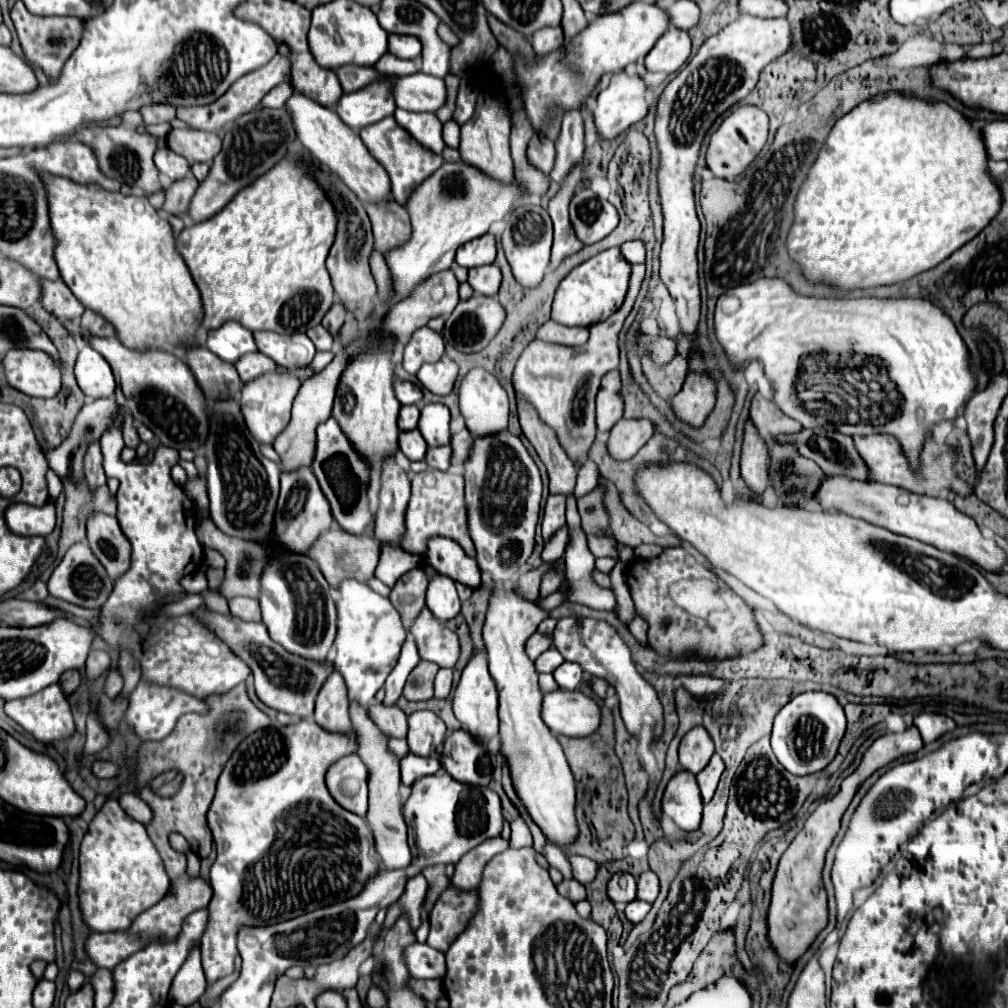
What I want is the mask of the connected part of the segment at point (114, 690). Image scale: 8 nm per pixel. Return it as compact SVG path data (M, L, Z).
M112 667L112 669L108 671L108 679L106 679L106 689L104 689L104 693L106 693L108 697L116 697L120 691L122 691L122 675L118 673L118 667Z

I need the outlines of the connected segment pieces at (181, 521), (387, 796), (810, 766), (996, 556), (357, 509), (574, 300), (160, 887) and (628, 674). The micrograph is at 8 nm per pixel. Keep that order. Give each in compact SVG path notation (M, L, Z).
M158 447L150 463L138 463L138 461L124 463L118 455L116 457L110 455L110 459L106 459L106 475L116 477L120 481L116 493L116 501L118 501L116 517L124 535L132 543L132 561L130 561L130 569L122 573L118 579L114 579L114 589L102 609L100 635L110 645L118 645L120 649L126 647L132 651L132 655L138 659L142 667L142 679L160 685L178 687L192 693L198 699L206 699L210 695L224 695L232 691L236 685L240 685L242 681L245 682L250 675L250 667L240 657L232 655L232 651L228 651L228 647L220 639L216 639L216 635L206 631L206 627L200 627L200 623L196 623L192 615L162 617L156 605L168 593L182 593L182 587L178 585L180 577L199 567L204 555L203 546L198 543L198 537L194 533L194 505L184 495L180 485L176 485L170 477L170 469L172 465L176 465L176 461L178 461L178 451L168 447Z
M352 707L352 725L356 731L360 731L360 751L358 755L368 763L368 769L372 771L372 779L368 785L368 823L372 827L374 839L376 839L376 851L380 853L386 867L404 869L412 863L412 853L408 847L407 826L404 823L402 811L400 811L400 767L398 759L388 751L386 739L376 739L378 727L368 717L366 709Z
M824 691L800 693L790 703L786 703L786 707L780 709L774 719L772 751L784 769L788 769L792 775L810 775L822 771L834 759L844 731L844 709L834 695Z
M828 477L820 485L816 499L824 509L836 507L850 517L858 517L872 525L884 527L892 533L924 541L928 545L934 545L936 549L956 553L988 571L1000 571L1000 567L1006 563L1004 549L1000 549L992 539L984 539L978 525L974 523L974 519L956 511L956 507L946 499L912 493L908 489L884 485L884 483L876 483L876 481L852 483L852 479L832 479L832 477Z
M334 417L318 425L318 441L312 471L332 507L332 515L338 521L338 525L352 535L364 535L366 529L374 525L374 513L370 511L368 499L370 463L354 449L354 445L350 443L350 439L346 437L346 433L342 431Z
M618 247L606 249L590 257L588 261L574 267L560 281L552 303L552 319L568 327L588 327L592 323L608 319L608 315L612 315L616 307L620 307L620 303L624 301L628 289L628 275L630 275L630 263L622 257Z
M108 799L98 809L80 845L78 897L82 921L98 933L128 931L136 917L156 905L166 891L168 875L148 831L120 807L118 799Z
M562 617L554 629L554 645L566 661L578 663L584 673L588 673L590 677L596 677L596 679L604 679L616 689L616 695L620 699L622 719L634 737L640 733L640 727L642 727L640 717L644 713L650 713L654 717L654 737L660 737L660 733L662 733L662 705L656 697L654 687L636 669L628 645L624 643L620 633L612 625L608 625L602 619L592 619L592 617L586 617L586 619Z

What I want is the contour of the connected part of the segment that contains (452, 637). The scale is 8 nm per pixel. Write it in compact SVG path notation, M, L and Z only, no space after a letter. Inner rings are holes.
M422 609L410 627L410 635L420 645L420 657L424 661L438 663L442 667L454 667L458 661L458 637L446 625L434 619L430 609Z

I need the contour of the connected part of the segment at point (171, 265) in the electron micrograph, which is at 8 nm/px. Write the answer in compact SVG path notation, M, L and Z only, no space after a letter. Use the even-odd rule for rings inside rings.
M40 171L40 181L46 191L52 235L56 239L54 257L62 281L74 297L88 309L100 311L108 319L126 347L176 351L180 343L198 343L194 333L202 321L200 293L190 277L190 271L174 247L170 223L162 219L148 199L106 191L96 183L76 183L46 171Z

